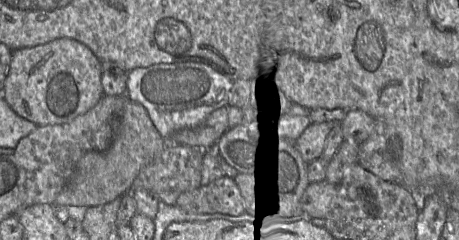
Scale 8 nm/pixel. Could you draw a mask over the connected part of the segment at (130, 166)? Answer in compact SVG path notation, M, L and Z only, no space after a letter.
M127 97L127 103L115 123L110 147L102 152L90 151L82 156L73 176L57 195L53 205L91 207L121 198L130 192L140 171L162 152L165 145L166 140L152 123L145 107Z

